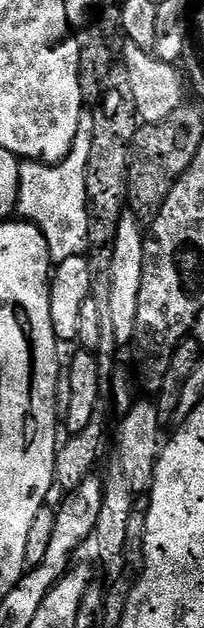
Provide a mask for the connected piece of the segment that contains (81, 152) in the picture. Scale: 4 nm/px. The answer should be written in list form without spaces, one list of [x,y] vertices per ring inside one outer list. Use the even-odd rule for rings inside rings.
[[[85,109],[79,119],[78,133],[74,137],[74,143],[70,145],[66,159],[54,165],[25,160],[20,164],[17,216],[39,227],[46,239],[48,256],[56,265],[65,262],[66,259],[83,256],[89,250],[89,213],[85,177],[92,139],[93,112]]]

